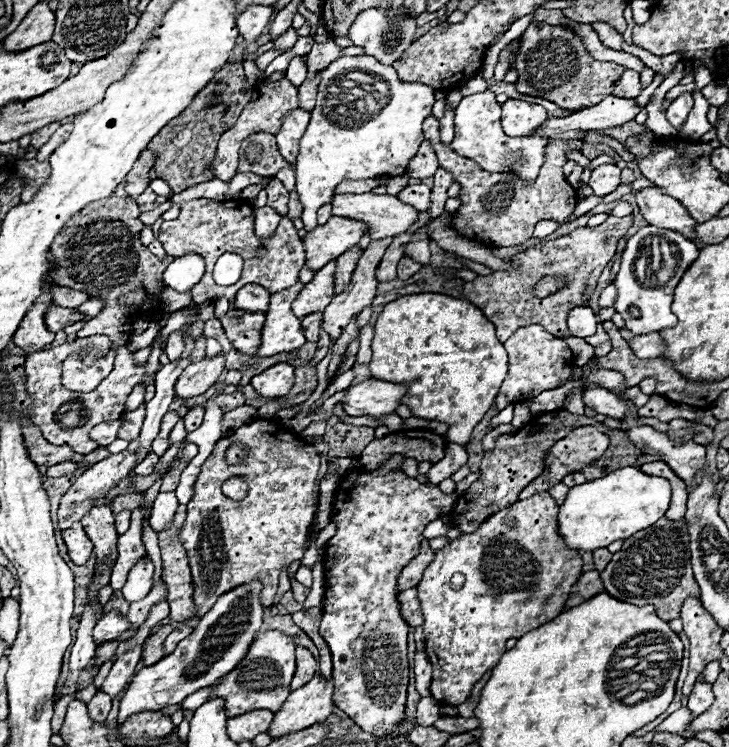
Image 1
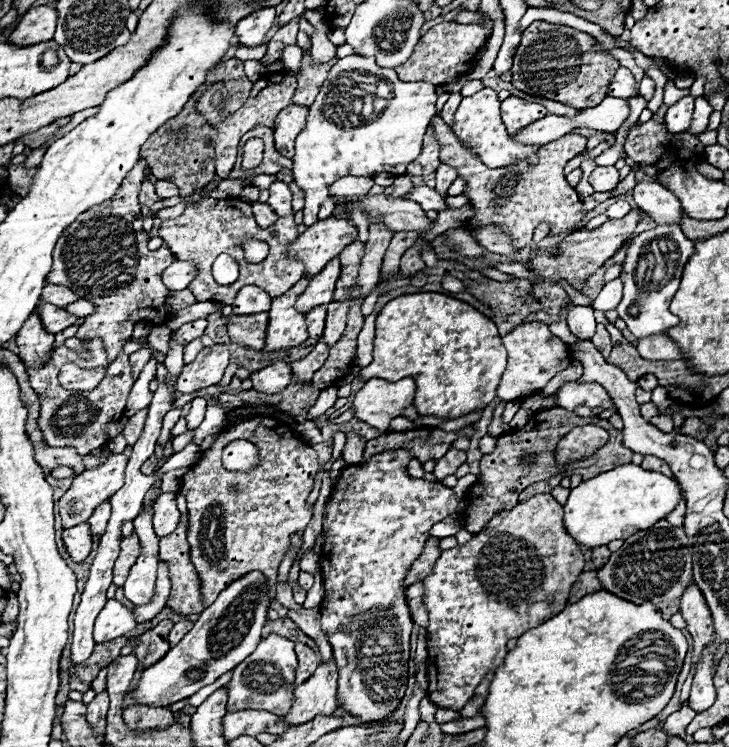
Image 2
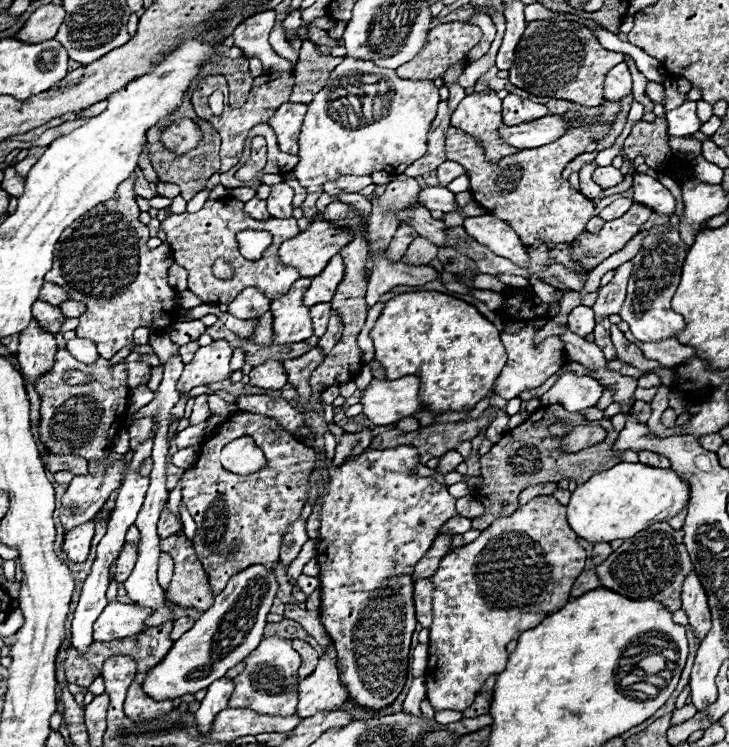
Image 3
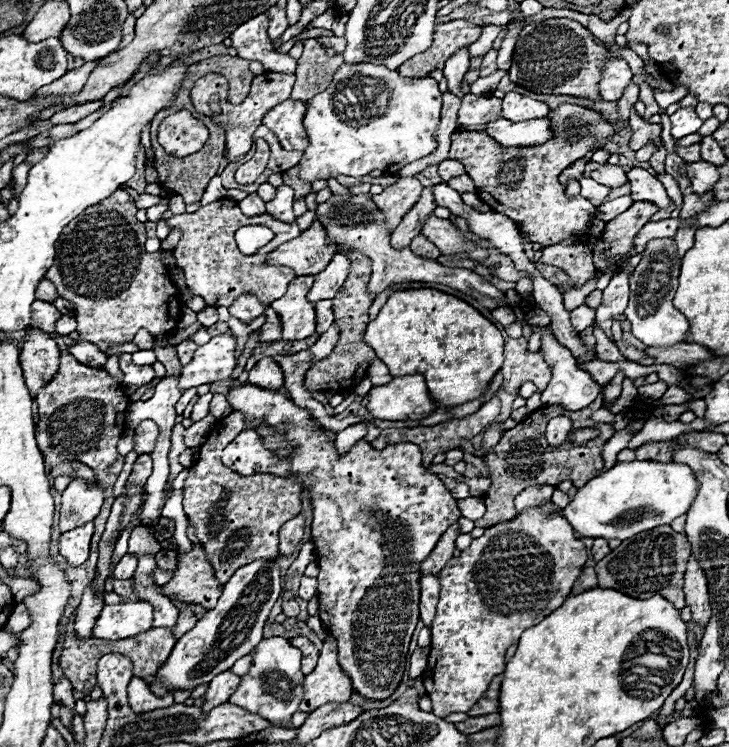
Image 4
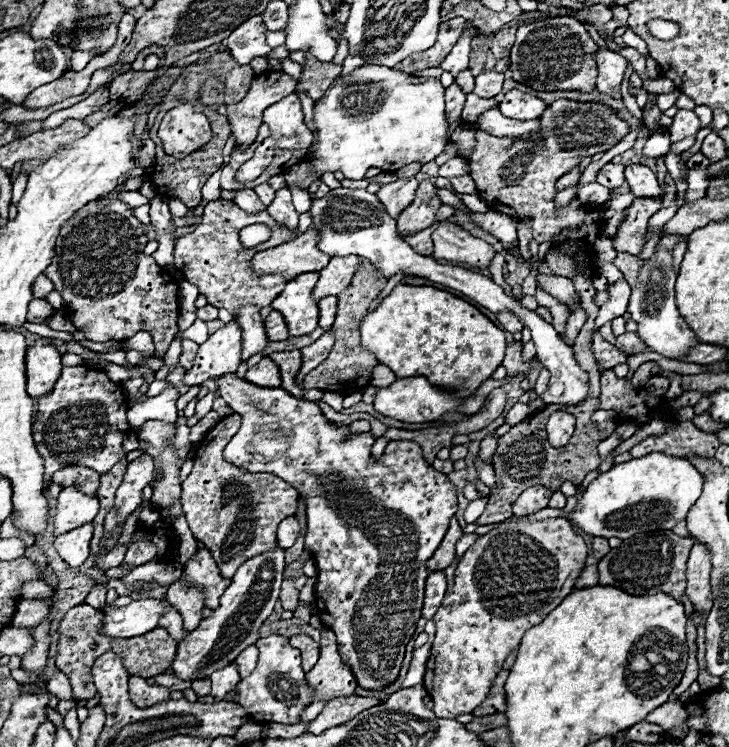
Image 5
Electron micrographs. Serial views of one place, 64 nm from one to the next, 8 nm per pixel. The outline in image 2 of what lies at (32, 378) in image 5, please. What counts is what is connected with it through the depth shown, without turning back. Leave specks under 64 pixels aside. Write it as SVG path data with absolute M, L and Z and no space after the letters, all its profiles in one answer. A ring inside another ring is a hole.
M36 310L30 314L30 318L22 324L20 332L16 334L16 344L20 348L20 358L28 368L48 360L54 344L54 334L48 334L44 330Z

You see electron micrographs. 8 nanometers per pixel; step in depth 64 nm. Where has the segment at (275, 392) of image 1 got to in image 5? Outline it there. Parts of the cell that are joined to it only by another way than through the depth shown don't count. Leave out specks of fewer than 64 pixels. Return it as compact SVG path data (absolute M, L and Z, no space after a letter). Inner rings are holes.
M266 356L262 358L256 366L252 366L246 374L246 380L256 384L256 386L262 386L262 388L278 388L282 382L280 382L280 372L278 372L278 366Z

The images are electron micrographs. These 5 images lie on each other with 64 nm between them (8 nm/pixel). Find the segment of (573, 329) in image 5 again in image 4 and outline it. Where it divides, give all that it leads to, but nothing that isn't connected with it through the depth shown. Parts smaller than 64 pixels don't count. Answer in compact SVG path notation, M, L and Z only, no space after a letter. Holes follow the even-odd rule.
M582 304L570 312L570 322L576 332L584 332L588 326L594 324L594 310L588 308L586 304Z

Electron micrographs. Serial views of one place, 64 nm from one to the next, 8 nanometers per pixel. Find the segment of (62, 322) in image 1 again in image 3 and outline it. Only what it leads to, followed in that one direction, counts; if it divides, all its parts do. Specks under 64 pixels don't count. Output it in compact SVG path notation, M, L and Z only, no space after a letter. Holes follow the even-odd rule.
M40 300L34 302L32 314L34 314L34 318L38 320L38 324L40 324L46 332L50 332L50 334L58 334L60 326L62 326L62 322L64 322L64 318L66 318L58 306L50 306L48 302L40 302Z

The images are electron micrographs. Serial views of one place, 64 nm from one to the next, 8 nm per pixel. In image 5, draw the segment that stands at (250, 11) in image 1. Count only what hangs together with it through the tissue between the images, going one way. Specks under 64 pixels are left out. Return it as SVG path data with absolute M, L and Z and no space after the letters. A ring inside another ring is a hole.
M254 16L228 36L228 48L238 64L250 64L254 58L266 58L272 50L266 44L266 26L262 16ZM282 58L282 62L280 62L280 70L282 72L286 72L286 74L290 74L292 78L300 78L300 64L298 62L294 62L294 60L290 60L290 58Z

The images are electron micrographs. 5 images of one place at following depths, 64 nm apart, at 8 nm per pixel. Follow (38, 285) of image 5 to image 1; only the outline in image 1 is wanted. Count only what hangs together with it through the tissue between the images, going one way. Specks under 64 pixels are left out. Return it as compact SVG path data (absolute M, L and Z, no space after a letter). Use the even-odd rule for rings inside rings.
M54 286L52 296L54 296L54 304L62 306L62 308L78 308L80 304L90 300L90 296L86 292L78 292L78 290L64 288L64 286Z

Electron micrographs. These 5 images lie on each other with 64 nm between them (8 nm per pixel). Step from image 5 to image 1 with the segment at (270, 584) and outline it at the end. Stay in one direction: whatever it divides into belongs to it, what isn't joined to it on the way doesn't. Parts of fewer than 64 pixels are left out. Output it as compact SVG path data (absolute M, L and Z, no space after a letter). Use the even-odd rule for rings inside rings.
M254 580L246 586L230 590L230 594L222 594L214 608L198 622L194 632L182 640L170 656L164 656L152 666L144 666L132 678L120 700L118 724L124 724L126 718L142 710L162 710L166 706L180 704L192 692L200 690L202 686L212 686L214 680L218 680L222 674L234 670L234 666L244 658L262 624L264 608L260 606L260 590L262 584Z

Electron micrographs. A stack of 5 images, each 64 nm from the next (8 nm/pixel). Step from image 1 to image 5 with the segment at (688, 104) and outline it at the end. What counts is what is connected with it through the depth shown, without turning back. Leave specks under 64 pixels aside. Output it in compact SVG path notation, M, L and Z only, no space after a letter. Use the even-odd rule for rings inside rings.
M678 110L678 114L674 116L674 122L670 126L670 138L674 142L686 138L686 136L694 136L700 130L700 120L692 110Z

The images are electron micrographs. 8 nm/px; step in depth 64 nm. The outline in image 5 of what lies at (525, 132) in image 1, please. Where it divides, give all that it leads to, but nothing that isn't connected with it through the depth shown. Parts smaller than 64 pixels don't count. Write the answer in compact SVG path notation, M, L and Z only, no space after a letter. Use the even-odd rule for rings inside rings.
M520 90L506 92L504 100L500 102L500 112L506 118L514 118L514 120L540 118L544 110L546 110L546 104L540 98L534 98L530 94L520 92Z

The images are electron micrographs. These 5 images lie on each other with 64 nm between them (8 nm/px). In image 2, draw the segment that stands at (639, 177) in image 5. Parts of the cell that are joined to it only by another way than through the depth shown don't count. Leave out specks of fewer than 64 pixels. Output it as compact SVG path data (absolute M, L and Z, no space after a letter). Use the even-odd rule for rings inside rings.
M642 182L634 188L634 200L638 208L648 214L658 226L682 224L682 204L670 190L658 182Z

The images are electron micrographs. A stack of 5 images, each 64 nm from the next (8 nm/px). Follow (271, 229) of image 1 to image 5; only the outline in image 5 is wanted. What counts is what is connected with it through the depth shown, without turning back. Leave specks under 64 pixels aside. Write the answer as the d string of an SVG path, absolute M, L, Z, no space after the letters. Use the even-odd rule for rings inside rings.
M238 190L234 202L246 212L246 214L258 214L262 212L266 206L260 202L260 198L256 196L254 190Z

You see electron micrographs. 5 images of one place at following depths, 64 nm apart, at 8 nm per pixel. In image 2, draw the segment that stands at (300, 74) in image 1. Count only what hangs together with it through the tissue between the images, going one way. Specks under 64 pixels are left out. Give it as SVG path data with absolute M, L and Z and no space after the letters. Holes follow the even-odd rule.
M288 46L288 48L284 48L282 60L284 60L286 72L290 72L290 76L298 78L298 72L300 72L300 64L302 64L302 50L300 50L298 46Z

